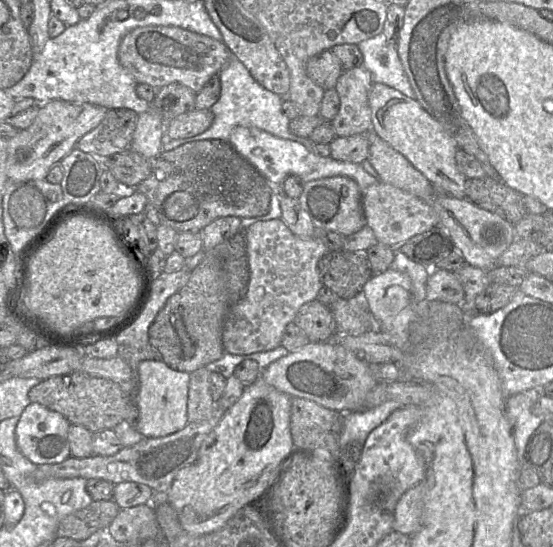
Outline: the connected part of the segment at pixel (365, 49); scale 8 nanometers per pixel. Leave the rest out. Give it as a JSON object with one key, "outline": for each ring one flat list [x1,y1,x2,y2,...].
{"outline":[[384,33,358,44,363,55,363,65,369,71,373,83,382,83,416,99,408,77,403,69,397,47]]}

